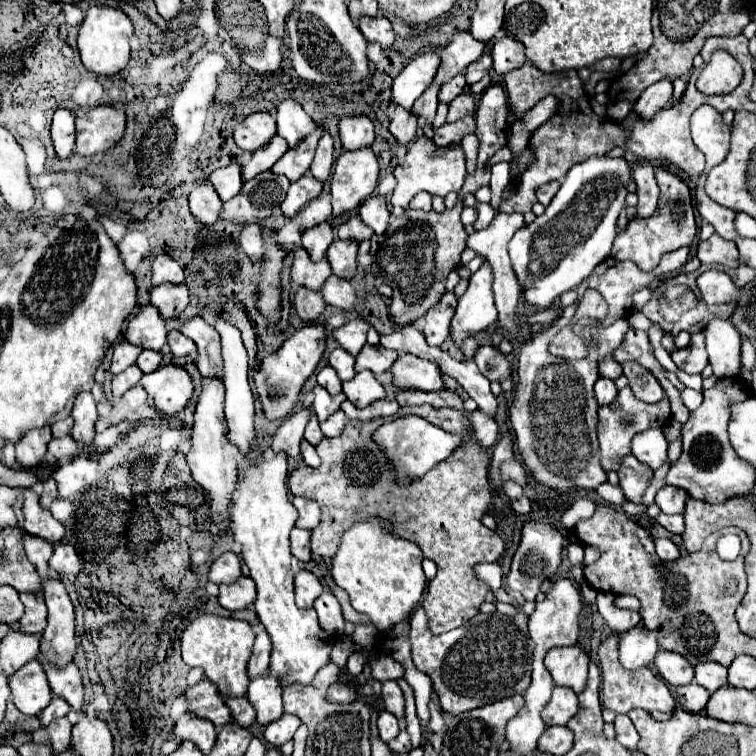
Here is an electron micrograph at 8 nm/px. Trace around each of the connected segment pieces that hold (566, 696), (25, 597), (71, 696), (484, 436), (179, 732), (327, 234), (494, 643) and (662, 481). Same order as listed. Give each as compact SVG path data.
M556 686L552 690L552 698L546 704L542 718L546 722L546 726L566 726L568 720L578 712L578 698L572 690L564 688L564 686Z
M42 592L20 594L20 600L26 606L26 612L20 620L20 630L34 636L40 634L46 628L46 604Z
M44 664L44 670L48 676L52 694L66 700L76 712L80 712L84 686L82 686L82 676L80 676L78 668L74 664L70 664L68 668L64 668L64 672L56 672L56 668L48 668L48 664Z
M478 408L476 412L470 412L470 422L474 424L472 432L474 432L476 440L480 442L480 446L490 448L496 444L498 426L496 426L496 420L492 416L488 416L486 412L480 412L480 408Z
M186 712L174 726L172 730L176 742L190 740L200 748L200 752L210 754L214 740L216 740L216 730L214 724L208 724L208 720L200 720L198 716L192 716L192 712Z
M322 222L302 234L302 246L306 248L306 252L314 262L326 256L326 250L332 244L332 240L334 240L334 228L330 222Z
M502 590L498 594L502 594L504 602L514 604L514 616L498 612L476 614L464 626L450 630L444 636L432 636L424 608L418 608L410 618L412 660L420 672L430 676L444 714L468 712L514 694L522 694L530 686L532 642L528 636L528 616L514 598L506 596Z
M664 464L660 470L656 470L654 472L654 478L652 478L652 482L650 482L650 486L648 486L648 490L646 490L646 494L644 494L644 505L648 506L654 502L654 496L660 488L664 488L666 486L666 472L668 472L668 464Z

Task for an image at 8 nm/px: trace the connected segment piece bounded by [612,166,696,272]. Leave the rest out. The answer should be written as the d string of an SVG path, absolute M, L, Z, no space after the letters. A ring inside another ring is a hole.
M656 166L656 180L660 186L660 202L658 210L650 218L634 218L626 224L624 230L618 232L618 238L612 246L612 256L616 260L632 260L644 272L650 272L658 266L660 258L666 252L678 250L682 246L690 246L696 238L696 222L694 222L694 208L688 186L662 166Z

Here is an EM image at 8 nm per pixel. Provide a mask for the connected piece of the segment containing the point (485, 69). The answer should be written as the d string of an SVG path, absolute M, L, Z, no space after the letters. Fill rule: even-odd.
M486 50L484 56L480 56L476 62L472 62L472 64L464 70L464 74L466 74L466 84L472 86L474 82L482 80L482 78L490 72L490 68L492 68L492 58L490 58L490 52Z

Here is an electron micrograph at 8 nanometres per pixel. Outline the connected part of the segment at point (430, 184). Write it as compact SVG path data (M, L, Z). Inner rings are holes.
M418 136L416 142L412 142L408 146L408 154L404 158L404 164L394 168L394 178L396 178L396 188L392 194L392 206L394 208L408 208L410 200L418 194L418 192L428 192L432 196L446 196L448 192L460 192L464 178L466 178L466 166L464 166L464 152L462 148L458 150L448 150L442 156L432 156L432 152L436 150L436 146L426 138L426 136Z

